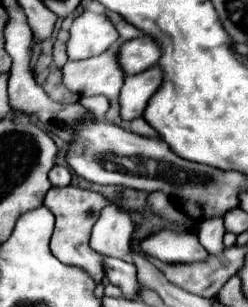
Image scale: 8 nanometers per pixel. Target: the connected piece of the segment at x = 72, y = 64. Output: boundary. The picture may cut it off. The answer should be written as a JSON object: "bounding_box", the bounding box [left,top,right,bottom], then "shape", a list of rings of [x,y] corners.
{"bounding_box":[64,41,128,129],"shape":[[[118,41],[114,47],[104,51],[102,55],[96,55],[92,59],[84,61],[68,61],[64,65],[64,85],[78,93],[78,95],[106,95],[110,99],[110,111],[106,113],[106,119],[128,129],[128,123],[120,119],[120,105],[118,95],[124,85],[126,73],[122,71],[118,63],[118,49],[122,41]]]}

